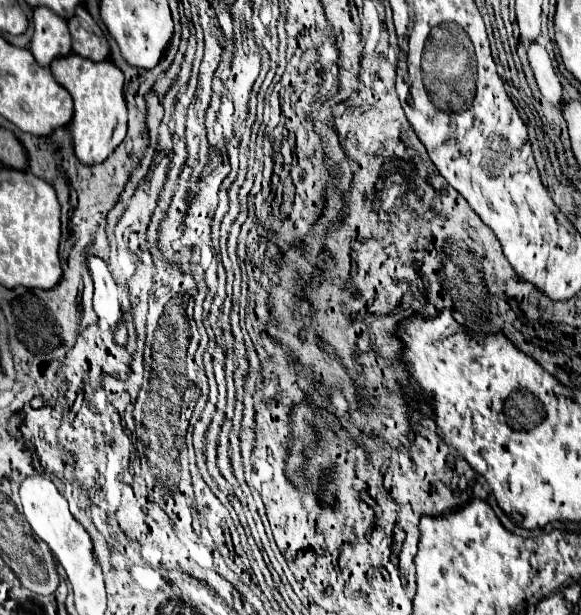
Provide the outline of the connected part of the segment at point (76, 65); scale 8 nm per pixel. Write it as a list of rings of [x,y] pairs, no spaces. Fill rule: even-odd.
[[[70,53],[68,57],[60,57],[50,65],[50,71],[58,79],[62,87],[68,89],[68,93],[74,99],[74,117],[68,125],[72,139],[74,139],[74,151],[76,157],[86,163],[102,163],[126,137],[128,129],[128,111],[124,101],[124,75],[112,61],[88,61],[76,53]]]

